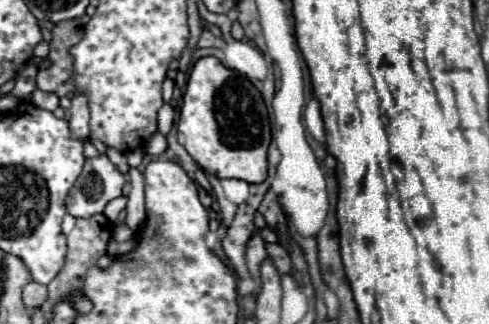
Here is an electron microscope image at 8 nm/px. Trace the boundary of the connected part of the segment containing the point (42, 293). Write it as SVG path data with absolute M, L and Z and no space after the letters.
M28 282L28 284L24 286L24 304L26 304L28 308L38 308L38 306L42 306L42 304L46 302L46 298L48 298L46 286L42 286L42 284L38 284L38 282Z

